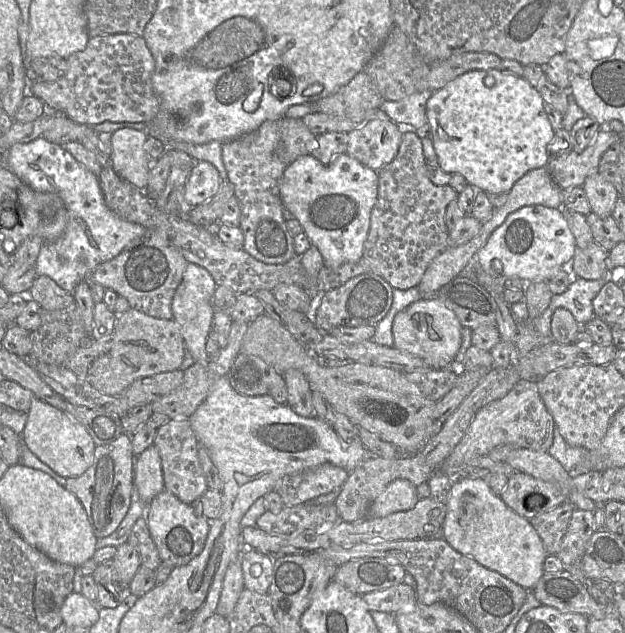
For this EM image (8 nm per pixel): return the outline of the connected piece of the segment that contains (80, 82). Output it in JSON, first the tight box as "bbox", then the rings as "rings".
{"bbox":[28,33,159,126],"rings":[[[129,33],[96,36],[89,39],[83,51],[70,55],[66,60],[67,70],[58,80],[46,82],[36,78],[29,84],[28,92],[40,98],[48,109],[89,126],[105,121],[149,124],[155,118],[159,109],[159,99],[152,86],[155,61],[142,36]]]}

